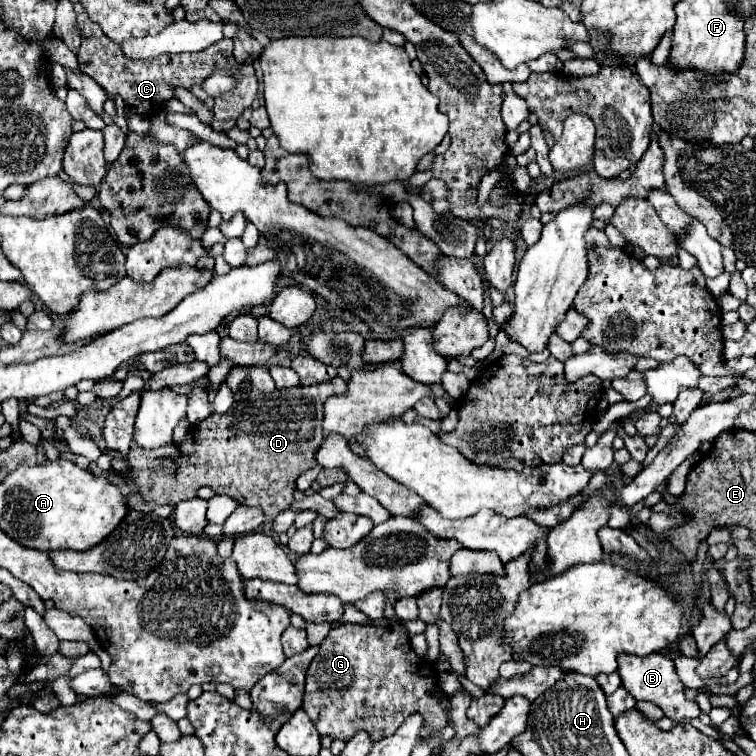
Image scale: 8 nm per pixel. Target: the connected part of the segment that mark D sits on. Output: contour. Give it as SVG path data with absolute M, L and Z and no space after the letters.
M334 377L330 381L310 385L310 387L290 387L276 389L274 393L254 399L254 401L236 401L224 415L210 415L198 425L192 425L188 433L180 441L172 441L158 451L142 451L136 441L132 441L130 451L126 455L128 477L138 487L138 493L130 491L128 507L138 511L152 511L158 505L176 505L184 499L196 495L196 491L204 485L212 487L218 495L228 495L240 505L260 507L264 511L266 521L274 521L278 513L286 511L292 503L292 493L296 489L296 479L300 473L316 467L316 451L322 443L322 413L324 399L330 395L338 395L344 391L346 381Z

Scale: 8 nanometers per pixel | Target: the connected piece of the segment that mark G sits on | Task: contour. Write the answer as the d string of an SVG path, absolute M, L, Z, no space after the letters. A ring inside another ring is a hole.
M386 609L384 619L388 621L386 627L348 623L332 629L328 637L322 641L318 655L312 659L306 673L306 691L304 691L302 709L312 719L312 723L316 725L322 737L350 741L358 731L368 731L374 741L380 741L392 735L404 723L404 719L408 719L412 713L422 715L422 721L424 721L420 739L426 739L448 725L446 707L444 703L438 701L442 689L440 689L438 677L432 677L434 665L426 663L424 657L418 657L412 651L410 635L404 623L396 617L394 609Z

